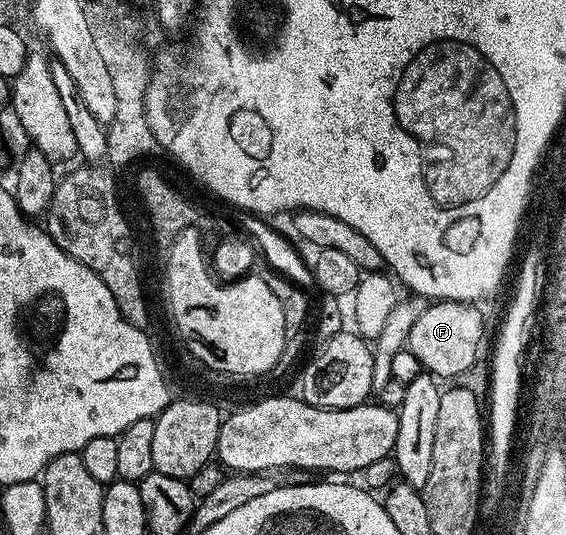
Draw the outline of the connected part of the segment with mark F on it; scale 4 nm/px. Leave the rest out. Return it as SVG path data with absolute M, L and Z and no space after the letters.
M435 301L428 307L409 331L406 348L417 355L420 366L436 378L457 379L463 371L481 357L478 344L483 333L482 317L474 304L466 301Z

